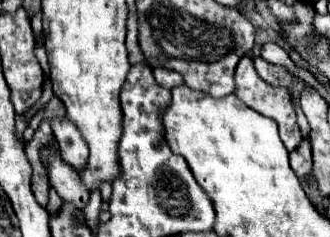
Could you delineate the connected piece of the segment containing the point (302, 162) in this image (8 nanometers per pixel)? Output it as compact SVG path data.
M304 139L292 153L290 153L290 167L294 169L296 177L304 177L312 171L312 155L310 155L310 141Z

